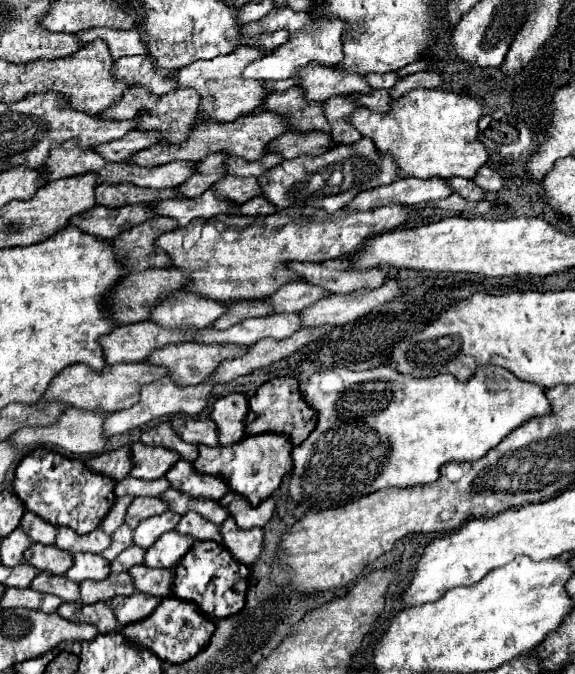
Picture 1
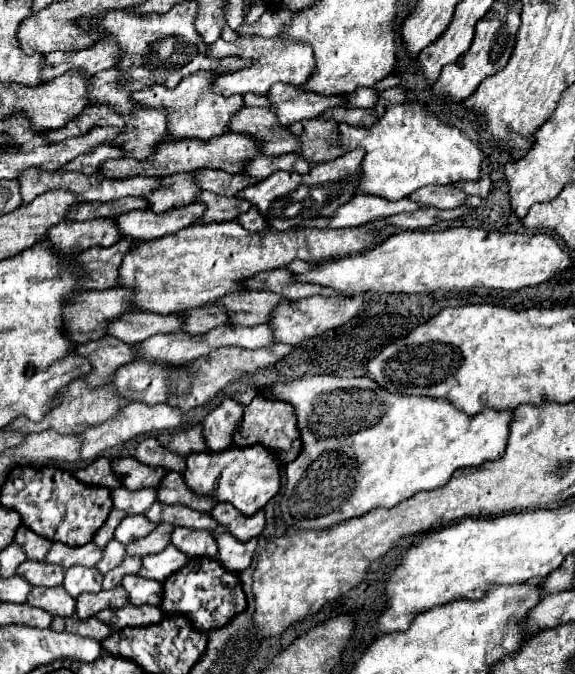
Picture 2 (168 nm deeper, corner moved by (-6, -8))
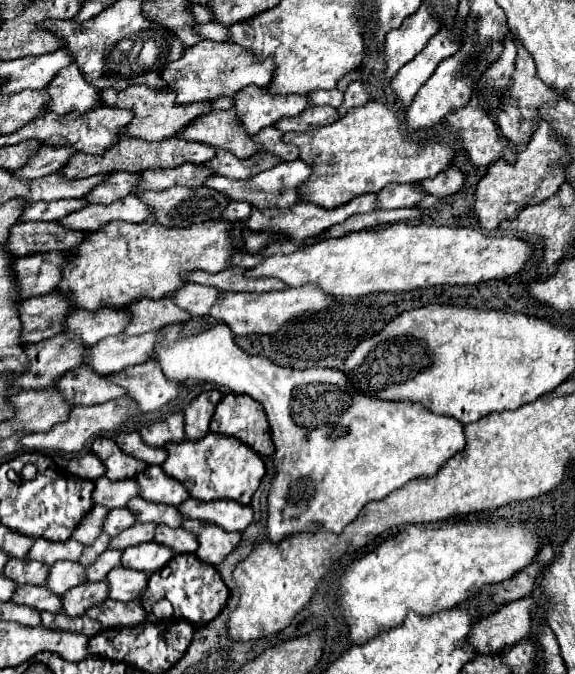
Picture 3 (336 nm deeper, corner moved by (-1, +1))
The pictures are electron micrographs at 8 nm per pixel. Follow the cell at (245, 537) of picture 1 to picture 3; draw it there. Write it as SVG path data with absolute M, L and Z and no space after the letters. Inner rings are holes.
M185 519L183 527L197 535L199 549L195 555L211 565L219 565L241 543L241 533L227 533L215 523Z

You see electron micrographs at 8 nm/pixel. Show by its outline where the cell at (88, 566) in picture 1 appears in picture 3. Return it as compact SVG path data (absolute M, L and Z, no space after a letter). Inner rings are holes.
M57 561L51 567L51 571L49 571L47 585L57 595L63 595L71 587L77 587L77 585L81 585L81 583L87 581L85 571L87 569L81 563L77 563L77 561Z

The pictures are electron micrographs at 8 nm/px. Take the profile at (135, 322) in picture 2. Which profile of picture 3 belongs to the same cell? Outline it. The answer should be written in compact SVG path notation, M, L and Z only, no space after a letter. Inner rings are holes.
M77 309L73 315L69 315L69 333L81 335L87 345L95 345L109 335L123 333L129 321L131 315L125 309Z

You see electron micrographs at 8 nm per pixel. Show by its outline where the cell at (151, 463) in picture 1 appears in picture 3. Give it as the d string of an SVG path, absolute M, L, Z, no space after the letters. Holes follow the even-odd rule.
M101 437L93 443L93 453L97 453L97 457L101 459L101 463L107 469L107 477L111 481L121 481L121 479L133 479L135 475L139 475L141 471L145 471L147 463L141 463L139 459L133 459L131 455L125 455L117 443L113 439Z

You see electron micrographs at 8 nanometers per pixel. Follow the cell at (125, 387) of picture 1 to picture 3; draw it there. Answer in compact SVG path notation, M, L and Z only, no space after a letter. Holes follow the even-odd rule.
M55 387L47 389L29 389L11 395L11 403L17 409L15 421L25 423L27 433L49 431L55 423L65 423L73 405L61 397L61 391Z

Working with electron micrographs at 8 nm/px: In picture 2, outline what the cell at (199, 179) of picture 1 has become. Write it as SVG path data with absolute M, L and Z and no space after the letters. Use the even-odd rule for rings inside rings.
M172 174L162 178L162 186L150 192L150 196L144 196L144 200L150 204L150 210L164 212L194 202L198 192L200 188L194 184L194 174Z

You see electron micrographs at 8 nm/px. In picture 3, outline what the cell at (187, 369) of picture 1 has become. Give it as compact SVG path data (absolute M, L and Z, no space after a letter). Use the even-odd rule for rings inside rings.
M87 365L65 373L55 383L55 387L63 391L71 405L97 405L127 395L127 391L119 385L113 385L113 381L107 375L99 375Z

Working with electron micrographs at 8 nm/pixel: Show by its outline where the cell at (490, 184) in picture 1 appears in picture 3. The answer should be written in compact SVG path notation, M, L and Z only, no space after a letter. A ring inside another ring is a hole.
M449 167L449 169L441 171L437 177L421 181L421 185L425 187L427 193L439 195L439 197L455 195L457 191L461 191L463 183L465 183L465 173L461 169L457 169L457 167Z

